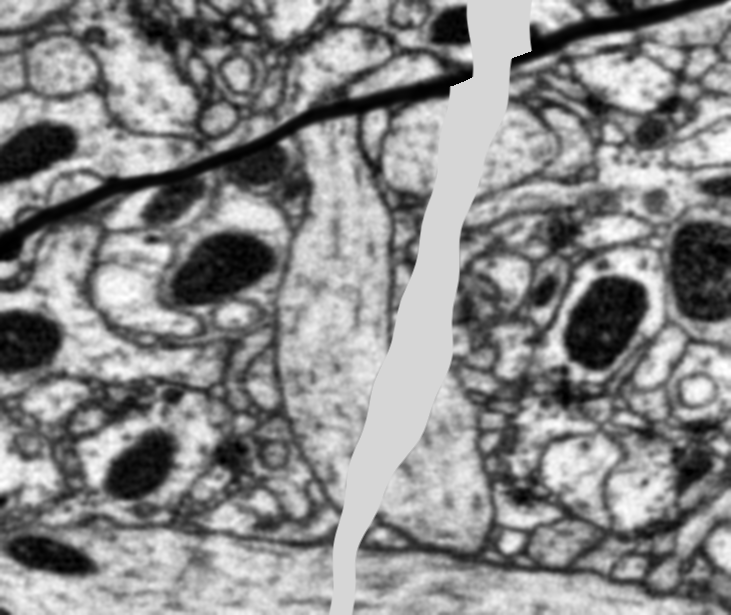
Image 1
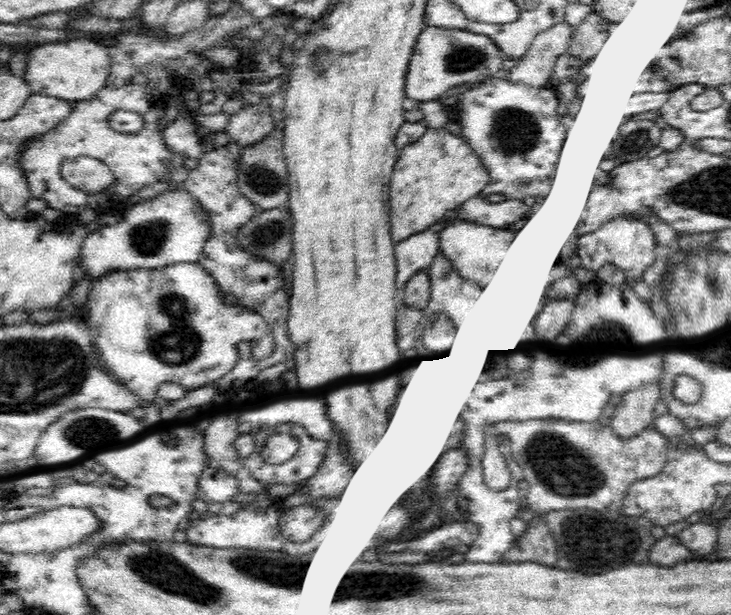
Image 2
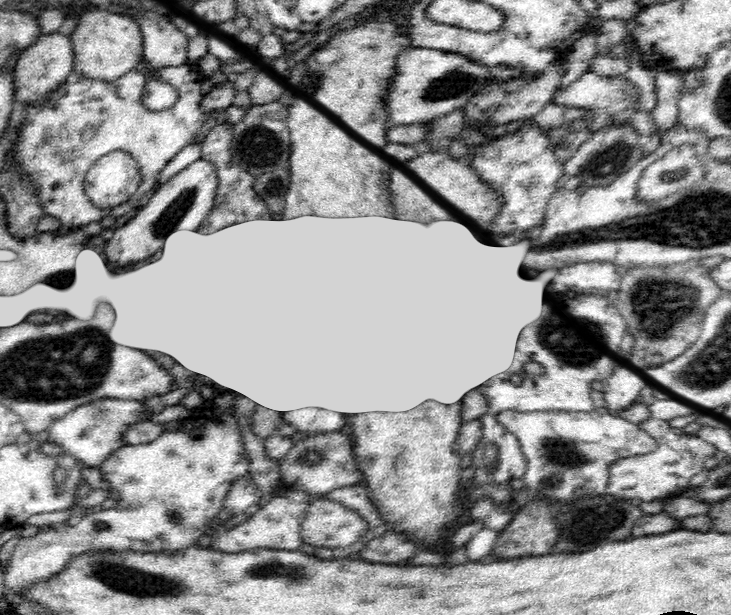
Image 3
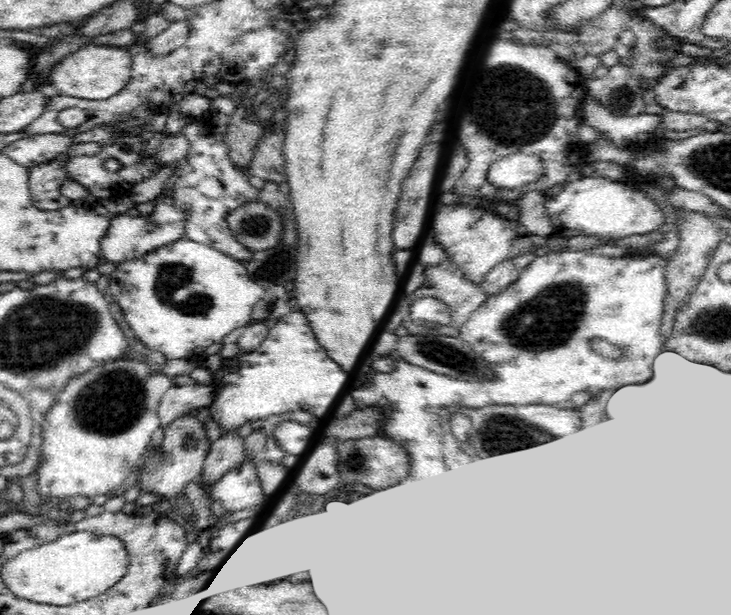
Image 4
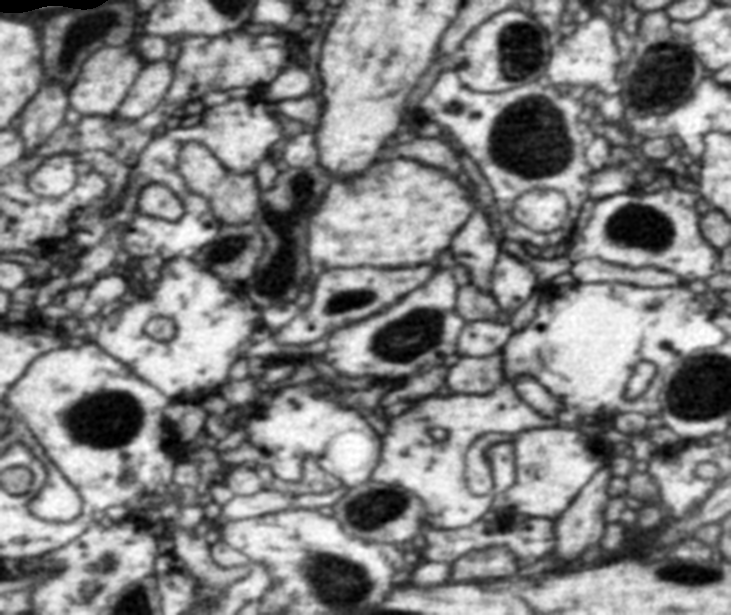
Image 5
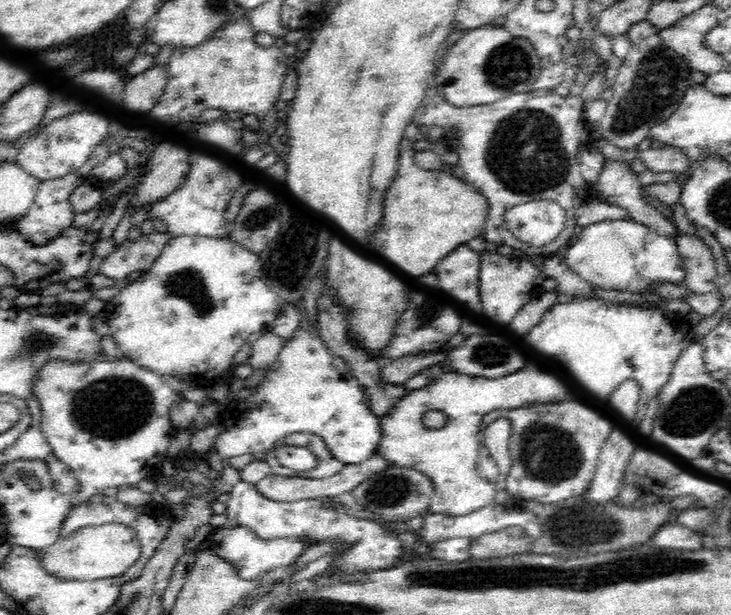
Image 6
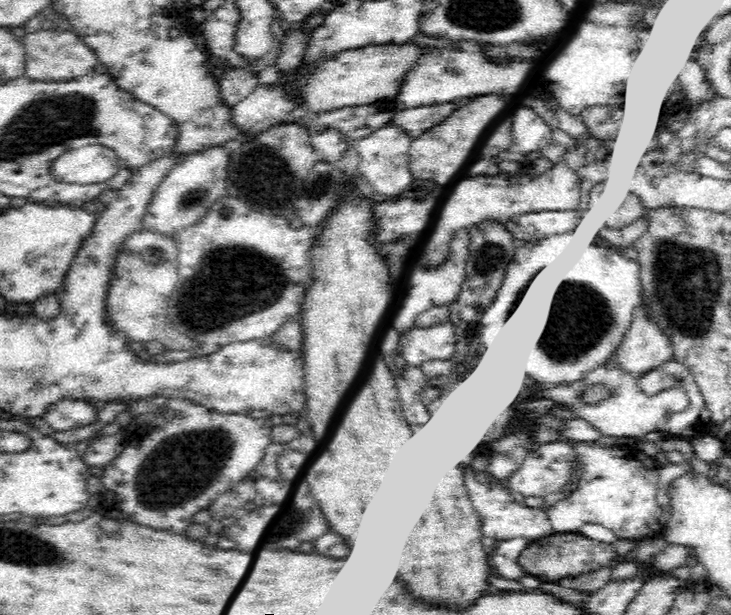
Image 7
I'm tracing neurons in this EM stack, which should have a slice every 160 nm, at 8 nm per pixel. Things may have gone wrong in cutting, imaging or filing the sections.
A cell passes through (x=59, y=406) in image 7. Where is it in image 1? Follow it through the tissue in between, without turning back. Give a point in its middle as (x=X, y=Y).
(x=53, y=401)

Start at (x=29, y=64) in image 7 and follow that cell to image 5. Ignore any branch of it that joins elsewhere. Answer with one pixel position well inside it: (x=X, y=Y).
(x=104, y=81)

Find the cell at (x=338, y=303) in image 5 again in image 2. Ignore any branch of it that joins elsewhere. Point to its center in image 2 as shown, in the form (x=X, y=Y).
(x=415, y=254)

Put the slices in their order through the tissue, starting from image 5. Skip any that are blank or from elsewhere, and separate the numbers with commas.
5, 6, 4, 2, 3, 1, 7

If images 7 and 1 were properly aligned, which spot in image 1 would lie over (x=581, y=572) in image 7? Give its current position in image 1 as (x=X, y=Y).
(x=584, y=562)

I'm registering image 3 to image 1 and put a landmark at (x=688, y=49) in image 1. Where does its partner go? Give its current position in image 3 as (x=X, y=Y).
(x=670, y=62)

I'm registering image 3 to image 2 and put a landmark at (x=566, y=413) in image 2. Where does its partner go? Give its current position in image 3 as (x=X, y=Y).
(x=563, y=404)

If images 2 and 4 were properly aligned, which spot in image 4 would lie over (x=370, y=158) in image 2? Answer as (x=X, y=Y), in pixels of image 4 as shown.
(x=384, y=151)

